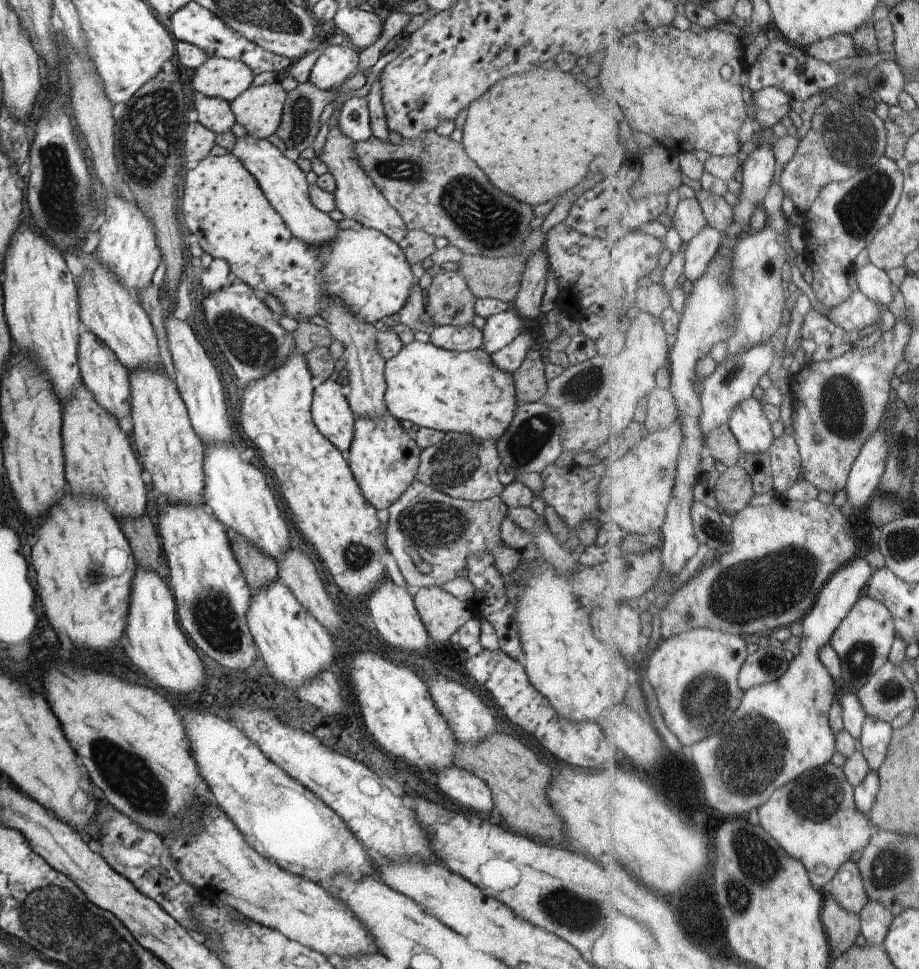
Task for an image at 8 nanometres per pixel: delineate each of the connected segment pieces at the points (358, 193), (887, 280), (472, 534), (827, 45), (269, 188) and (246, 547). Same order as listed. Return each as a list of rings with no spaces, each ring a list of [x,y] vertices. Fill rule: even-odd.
[[[339,123],[329,130],[322,153],[317,158],[324,162],[327,166],[328,173],[334,177],[336,188],[333,192],[336,199],[336,208],[342,212],[344,217],[352,218],[359,222],[359,227],[374,228],[378,232],[382,232],[384,236],[390,238],[394,242],[400,242],[408,231],[403,218],[398,214],[398,211],[388,204],[387,198],[382,194],[372,180],[366,176],[364,168],[360,168],[356,152],[354,152],[356,142],[346,138],[344,132],[340,130]]]
[[[873,262],[858,270],[857,278],[860,290],[881,305],[892,304],[900,291],[888,271]]]
[[[414,479],[408,490],[390,506],[386,530],[388,551],[396,560],[410,592],[413,594],[418,589],[442,585],[456,578],[467,579],[466,562],[472,556],[480,554],[492,554],[496,560],[496,568],[502,574],[512,573],[519,566],[520,552],[508,548],[500,539],[500,524],[506,510],[507,507],[501,497],[492,497],[483,501],[454,498]]]
[[[836,34],[832,38],[820,40],[805,47],[806,52],[824,62],[836,62],[848,57],[857,57],[858,46],[853,34]]]
[[[246,134],[236,138],[236,144],[231,152],[244,168],[254,176],[260,185],[264,196],[272,204],[276,212],[288,226],[292,236],[304,240],[304,244],[312,248],[322,248],[332,242],[338,234],[338,222],[332,220],[328,213],[318,210],[310,200],[309,184],[306,174],[298,167],[296,162],[284,156],[284,153],[274,146],[268,139],[252,138]]]
[[[228,528],[227,536],[251,592],[258,592],[260,588],[266,588],[274,580],[280,579],[274,558],[266,556],[250,540],[240,536],[234,528]]]

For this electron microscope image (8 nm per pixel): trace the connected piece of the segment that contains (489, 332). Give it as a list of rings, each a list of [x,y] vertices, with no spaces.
[[[510,308],[490,316],[482,329],[482,349],[489,355],[510,344],[520,333],[525,331],[524,318]]]

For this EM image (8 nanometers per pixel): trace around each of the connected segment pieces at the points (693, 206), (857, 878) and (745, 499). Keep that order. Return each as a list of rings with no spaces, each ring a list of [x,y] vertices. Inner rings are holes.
[[[697,196],[680,201],[674,218],[675,228],[685,242],[694,240],[710,223],[702,201]]]
[[[859,862],[844,864],[840,874],[826,886],[825,891],[834,894],[850,912],[861,913],[872,900]]]
[[[738,464],[720,478],[717,495],[725,509],[737,512],[748,508],[756,496],[755,480],[746,468]]]

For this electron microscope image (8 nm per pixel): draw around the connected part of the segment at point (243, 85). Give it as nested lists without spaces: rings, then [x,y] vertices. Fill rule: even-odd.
[[[209,57],[195,69],[192,86],[206,97],[231,103],[252,86],[254,77],[254,72],[239,60]]]

